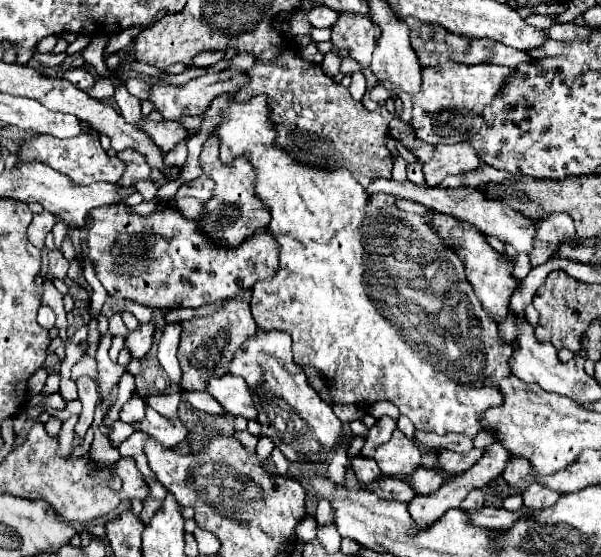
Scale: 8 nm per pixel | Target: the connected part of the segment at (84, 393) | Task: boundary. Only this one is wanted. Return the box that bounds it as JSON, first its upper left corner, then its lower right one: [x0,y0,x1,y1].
[75,375,99,437]

